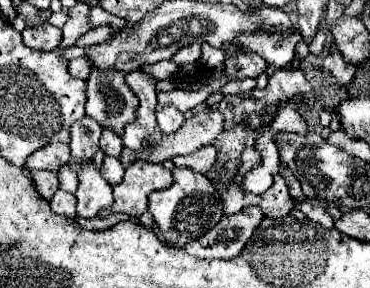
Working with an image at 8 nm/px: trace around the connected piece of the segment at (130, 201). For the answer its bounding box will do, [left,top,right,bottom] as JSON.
[99,160,171,218]

